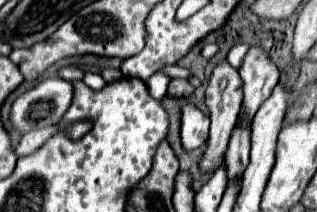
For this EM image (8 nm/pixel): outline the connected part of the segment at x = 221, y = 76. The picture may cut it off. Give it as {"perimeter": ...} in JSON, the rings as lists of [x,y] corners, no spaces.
{"perimeter":[[[224,60],[218,64],[218,68],[214,68],[212,72],[212,78],[208,82],[208,88],[206,88],[206,106],[210,110],[210,138],[208,138],[208,146],[206,146],[206,152],[202,154],[198,166],[202,170],[202,174],[206,172],[216,172],[220,166],[222,166],[222,160],[224,160],[224,152],[226,152],[226,146],[228,146],[228,140],[230,140],[230,134],[232,134],[232,128],[236,126],[236,120],[238,120],[238,114],[240,114],[240,102],[242,102],[242,80],[238,76],[238,72]]]}

